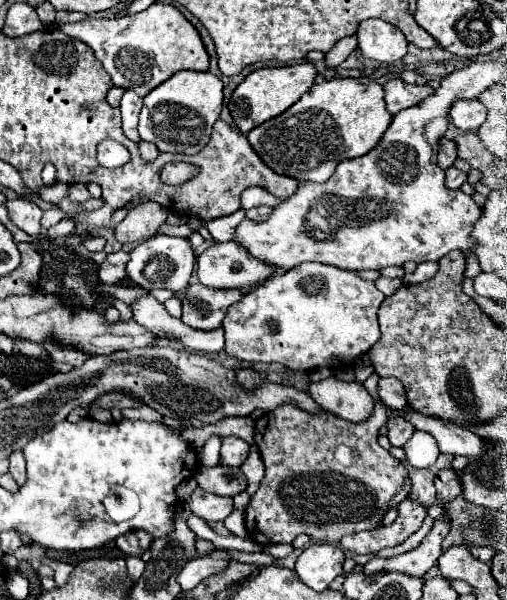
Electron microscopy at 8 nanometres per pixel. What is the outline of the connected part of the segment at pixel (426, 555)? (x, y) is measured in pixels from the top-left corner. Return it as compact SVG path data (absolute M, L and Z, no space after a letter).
M444 511L444 519L434 521L434 527L430 529L430 533L424 537L424 541L398 557L392 559L382 559L382 557L372 557L366 565L364 565L364 573L366 575L374 575L380 573L384 569L398 569L400 573L410 573L414 577L424 577L424 573L436 565L438 557L442 555L442 541L444 537L450 533L450 515Z

